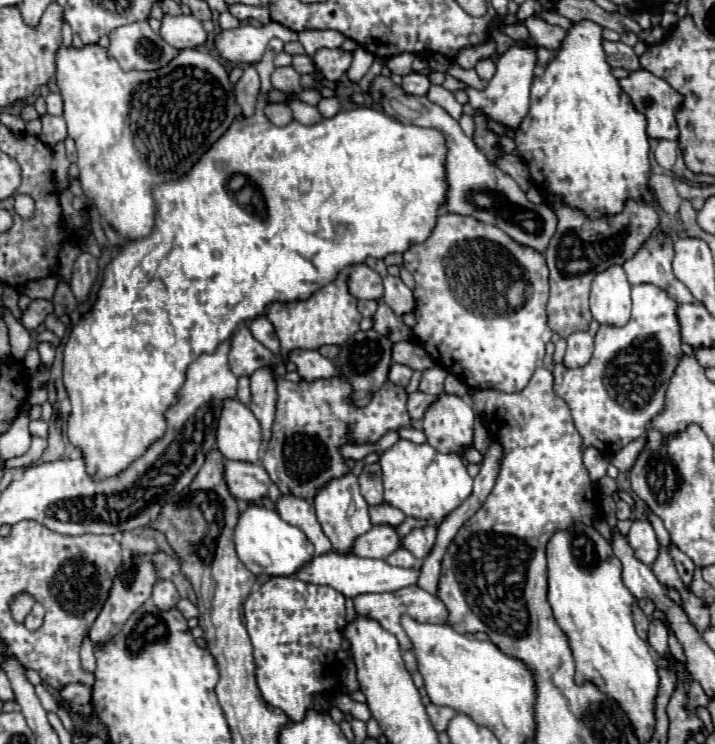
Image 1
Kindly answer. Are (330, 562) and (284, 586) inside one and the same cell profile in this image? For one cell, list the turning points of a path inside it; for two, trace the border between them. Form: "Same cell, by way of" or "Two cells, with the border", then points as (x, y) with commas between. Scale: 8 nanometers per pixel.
Two cells, with the border (295, 576), (297, 579), (307, 583), (333, 587), (333, 589), (342, 593), (346, 598)

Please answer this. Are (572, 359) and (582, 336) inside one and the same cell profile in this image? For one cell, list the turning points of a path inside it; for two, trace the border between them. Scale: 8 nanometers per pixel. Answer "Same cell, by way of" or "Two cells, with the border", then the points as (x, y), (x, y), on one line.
Same cell, by way of (574, 357)

